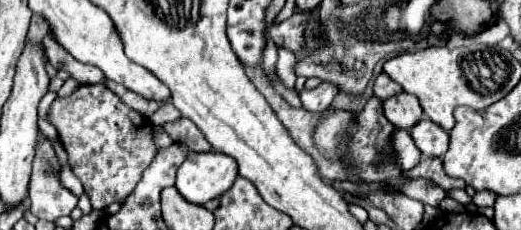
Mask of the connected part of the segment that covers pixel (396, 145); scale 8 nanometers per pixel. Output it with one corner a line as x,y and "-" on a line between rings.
395,129
391,147
393,147
395,157
397,157
397,163
401,165
403,171
413,169
413,167
419,163
421,151
419,151
419,147
413,143
409,131
399,131
399,129

